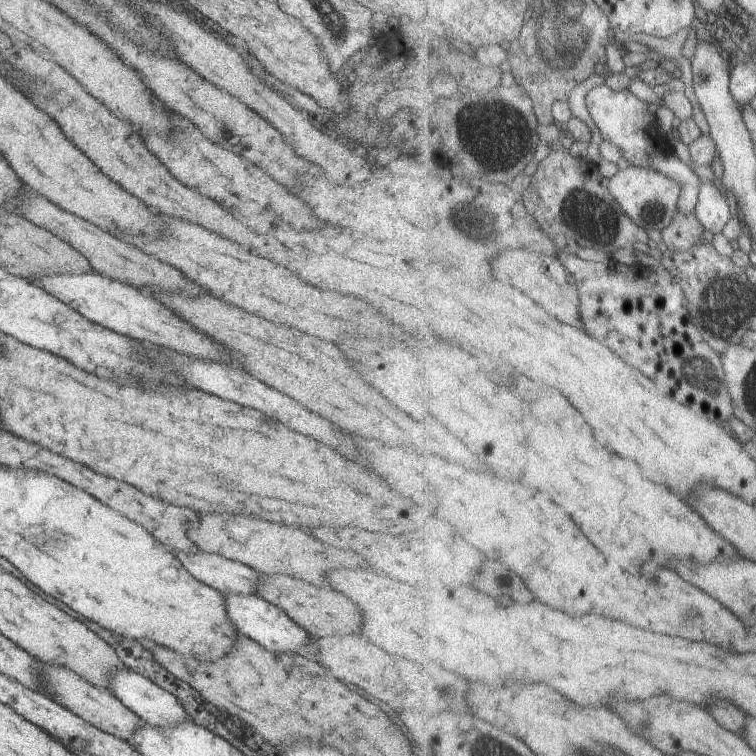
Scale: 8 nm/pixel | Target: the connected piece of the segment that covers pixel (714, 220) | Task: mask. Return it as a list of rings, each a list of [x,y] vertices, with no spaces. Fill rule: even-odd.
[[[704,181],[696,214],[706,230],[724,234],[728,224],[736,216],[734,206],[733,199],[723,188],[718,188],[712,181]]]

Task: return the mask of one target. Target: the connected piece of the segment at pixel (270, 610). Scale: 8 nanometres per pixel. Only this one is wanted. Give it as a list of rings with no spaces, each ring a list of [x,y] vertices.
[[[229,596],[226,597],[226,608],[228,608],[228,617],[236,630],[242,636],[257,642],[262,648],[272,652],[272,654],[298,654],[307,659],[316,660],[317,653],[314,648],[310,648],[308,642],[309,636],[306,636],[306,630],[298,623],[294,622],[282,609],[270,604],[262,597],[254,596]]]

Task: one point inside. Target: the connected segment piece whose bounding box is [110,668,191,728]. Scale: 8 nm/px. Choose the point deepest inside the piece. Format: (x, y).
(156, 706)

